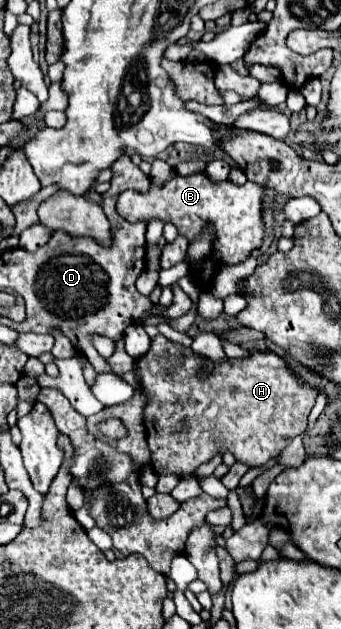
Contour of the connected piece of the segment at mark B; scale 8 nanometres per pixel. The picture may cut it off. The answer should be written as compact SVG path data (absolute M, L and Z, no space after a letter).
M207 172L191 174L191 176L173 176L163 186L151 184L147 192L125 190L119 194L117 212L127 222L145 222L161 220L171 222L181 236L193 242L209 224L213 224L213 246L211 252L197 264L189 266L189 278L197 286L209 286L223 264L239 264L251 256L253 250L261 248L265 236L263 224L263 192L265 186L255 182L233 184L229 180L213 182Z

